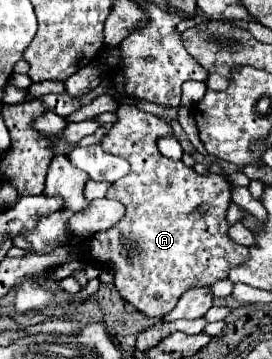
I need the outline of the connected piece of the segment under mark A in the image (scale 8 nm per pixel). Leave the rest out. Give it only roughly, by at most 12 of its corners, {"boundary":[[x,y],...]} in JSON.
{"boundary":[[120,104],[124,218],[80,242],[124,300],[166,316],[250,252],[230,182],[158,152],[172,129]]}

